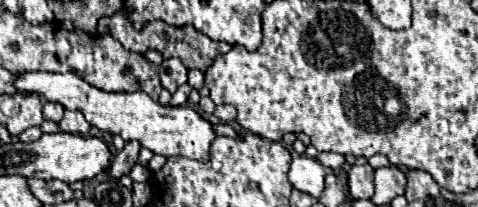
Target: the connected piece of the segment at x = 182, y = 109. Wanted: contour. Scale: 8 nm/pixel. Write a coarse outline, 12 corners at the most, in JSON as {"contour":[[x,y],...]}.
{"contour":[[26,72],[22,92],[154,154],[208,160],[214,126],[144,92]]}

